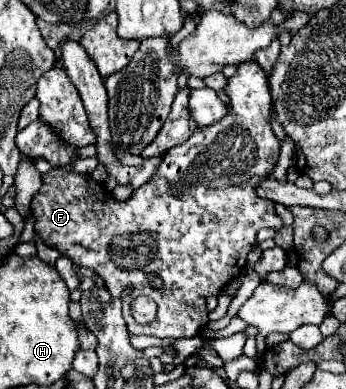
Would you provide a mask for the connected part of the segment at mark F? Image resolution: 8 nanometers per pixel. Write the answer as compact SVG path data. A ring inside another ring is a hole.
M243 62L235 76L229 78L225 86L231 110L221 122L197 128L187 142L171 148L163 154L159 170L131 194L125 202L115 202L109 192L105 192L99 182L89 178L89 174L75 174L65 168L51 170L43 174L43 186L31 200L31 212L35 214L35 230L39 238L69 256L79 266L95 270L103 280L111 296L123 302L123 318L127 322L129 334L147 334L157 338L193 338L199 328L207 326L207 304L205 300L219 294L227 282L237 278L247 264L247 254L257 244L257 232L261 228L281 228L283 220L275 214L275 202L259 198L255 186L259 178L269 178L279 160L279 140L271 130L271 94L265 72L257 62ZM157 272L165 286L163 290L149 288L147 274ZM131 284L135 290L131 296L123 296L123 288ZM137 296L151 296L157 302L157 316L151 324L137 324L131 316L131 300Z

